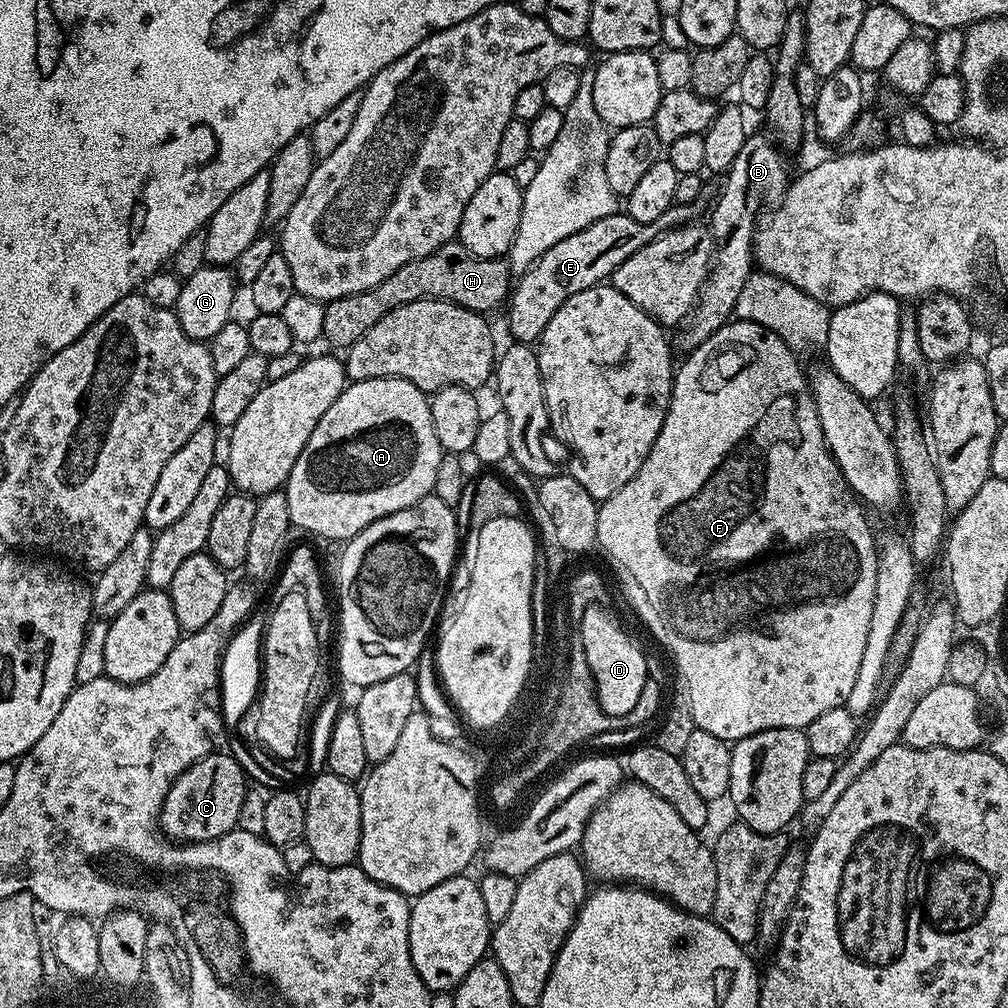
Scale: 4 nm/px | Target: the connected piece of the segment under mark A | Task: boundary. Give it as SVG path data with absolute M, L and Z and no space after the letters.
M402 378L349 383L334 406L322 414L318 426L314 426L310 442L306 442L288 475L286 491L293 525L328 540L347 542L366 530L366 526L378 522L378 518L406 510L429 495L441 455L438 434L434 434L432 406L429 397L418 386Z

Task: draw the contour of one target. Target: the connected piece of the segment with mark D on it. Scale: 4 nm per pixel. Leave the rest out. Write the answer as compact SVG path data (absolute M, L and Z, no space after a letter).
M599 603L592 604L582 614L578 625L580 640L578 646L585 652L586 666L589 667L596 688L597 702L602 712L615 718L625 718L634 710L642 693L642 686L650 678L648 660L644 652L628 637L628 632Z

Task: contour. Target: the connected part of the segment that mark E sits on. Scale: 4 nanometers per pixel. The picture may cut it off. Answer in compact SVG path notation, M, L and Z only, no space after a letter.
M675 203L666 210L666 214L662 214L662 218L658 218L652 224L634 222L634 218L626 214L607 216L586 226L586 230L578 230L578 234L570 234L570 238L562 238L562 242L554 242L554 246L550 246L550 250L546 250L542 258L534 261L525 272L519 273L511 289L510 299L506 304L511 339L527 345L539 341L542 330L546 330L546 322L554 318L562 302L566 302L582 290L607 281L613 270L622 266L626 258L630 258L630 254L642 250L646 242L658 238L660 233L693 223L699 217L696 215L699 214L700 207L699 203Z

